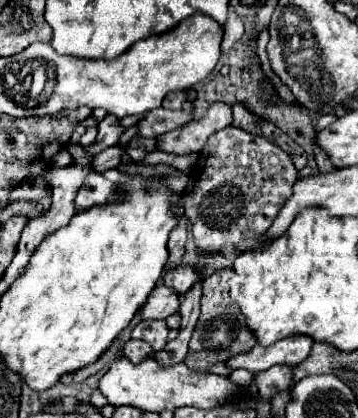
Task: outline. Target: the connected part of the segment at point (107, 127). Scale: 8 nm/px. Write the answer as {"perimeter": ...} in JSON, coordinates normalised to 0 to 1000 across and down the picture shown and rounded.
{"perimeter":[[[299,275],[271,304],[277,304],[277,323],[271,323],[271,333],[265,333],[265,347],[254,342],[254,347],[232,352],[232,356],[249,356],[249,366],[260,366],[260,371],[282,366],[282,361],[299,356],[304,347],[332,342],[332,323],[344,318],[344,304],[332,299],[332,285],[316,280],[316,275]]]}

